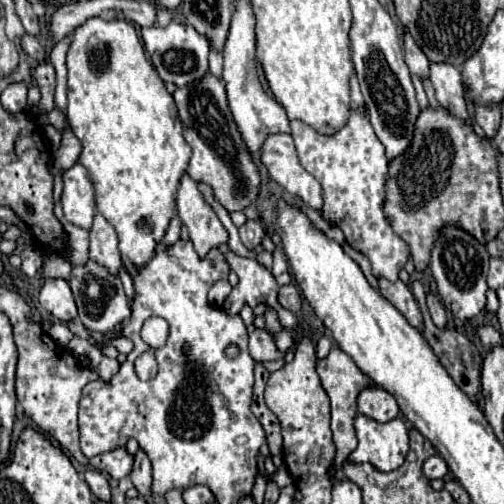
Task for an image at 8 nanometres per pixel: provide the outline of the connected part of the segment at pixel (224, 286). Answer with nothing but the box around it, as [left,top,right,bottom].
[208,280,233,307]

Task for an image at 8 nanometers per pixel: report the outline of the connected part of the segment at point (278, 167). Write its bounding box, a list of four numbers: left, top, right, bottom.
[259,134,323,210]

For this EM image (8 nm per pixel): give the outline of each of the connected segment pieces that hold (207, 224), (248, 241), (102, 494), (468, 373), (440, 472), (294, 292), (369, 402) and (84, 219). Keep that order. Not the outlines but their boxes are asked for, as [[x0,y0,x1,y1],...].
[[177,174,227,256],[239,220,265,250],[85,470,111,500],[411,281,481,396],[423,454,447,480],[279,284,301,312],[357,384,399,422],[63,162,95,228]]

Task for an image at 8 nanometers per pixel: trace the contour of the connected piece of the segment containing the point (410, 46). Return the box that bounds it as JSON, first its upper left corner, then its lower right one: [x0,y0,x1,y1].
[403,28,429,78]

